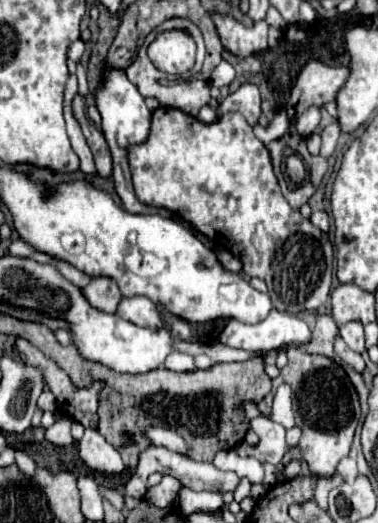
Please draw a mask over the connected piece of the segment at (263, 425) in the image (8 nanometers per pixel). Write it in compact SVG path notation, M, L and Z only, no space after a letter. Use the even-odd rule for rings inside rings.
M259 416L251 420L251 430L259 436L257 444L241 442L235 452L241 458L257 458L259 462L269 462L273 466L281 464L287 442L285 442L285 428L267 416Z

